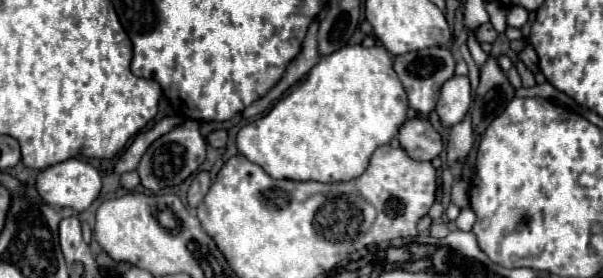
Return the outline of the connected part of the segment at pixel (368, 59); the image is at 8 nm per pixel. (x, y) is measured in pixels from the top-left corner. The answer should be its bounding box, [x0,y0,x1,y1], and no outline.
[238,45,408,181]

